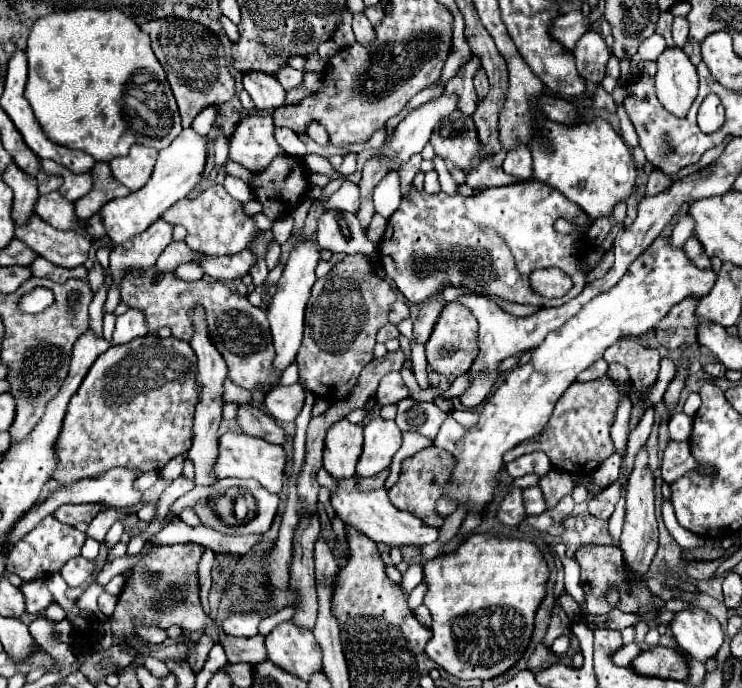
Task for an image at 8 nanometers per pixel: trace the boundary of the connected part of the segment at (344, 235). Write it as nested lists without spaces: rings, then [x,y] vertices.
[[[323,211],[317,221],[317,243],[333,253],[363,253],[379,259],[377,243],[365,237],[359,219],[349,211]]]

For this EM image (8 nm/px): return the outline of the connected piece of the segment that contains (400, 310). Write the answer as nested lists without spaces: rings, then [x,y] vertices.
[[[399,299],[399,301],[395,301],[395,305],[391,307],[389,321],[391,321],[393,325],[399,325],[403,319],[409,319],[409,307]]]

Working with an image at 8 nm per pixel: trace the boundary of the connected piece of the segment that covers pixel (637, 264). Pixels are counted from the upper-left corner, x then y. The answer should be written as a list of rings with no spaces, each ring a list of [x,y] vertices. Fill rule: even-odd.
[[[659,237],[633,261],[633,265],[629,265],[627,273],[615,287],[591,299],[579,315],[571,317],[563,327],[551,331],[545,341],[531,351],[531,361],[527,365],[517,365],[509,373],[505,383],[489,399],[495,403],[483,405],[477,433],[463,429],[449,413],[447,421],[433,439],[435,447],[453,453],[457,459],[453,485],[445,489],[445,495],[457,503],[465,503],[467,509],[475,507],[481,513],[495,499],[503,453],[543,431],[555,401],[583,369],[601,359],[603,351],[617,339],[647,335],[673,305],[687,295],[707,295],[713,283],[715,273],[711,269],[697,269],[681,249],[673,249],[669,239]]]

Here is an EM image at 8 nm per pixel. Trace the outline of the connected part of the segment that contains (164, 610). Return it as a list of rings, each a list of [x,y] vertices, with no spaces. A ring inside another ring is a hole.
[[[195,543],[155,547],[149,551],[147,557],[143,557],[133,567],[133,581],[131,581],[131,585],[123,587],[115,613],[111,615],[111,631],[115,635],[115,643],[121,643],[129,635],[135,635],[135,623],[151,625],[151,627],[159,627],[159,629],[177,625],[185,633],[205,631],[211,625],[217,626],[216,622],[205,614],[199,603],[197,563],[199,563],[201,553],[203,553],[203,549]],[[143,571],[159,573],[159,579],[161,579],[159,589],[149,589],[147,585],[143,585],[143,579],[141,579]]]

